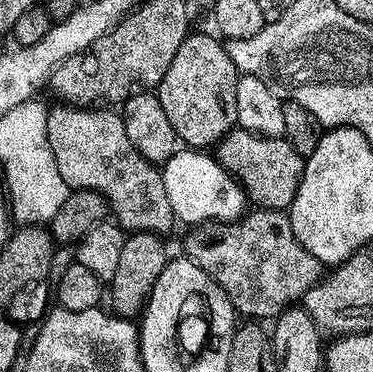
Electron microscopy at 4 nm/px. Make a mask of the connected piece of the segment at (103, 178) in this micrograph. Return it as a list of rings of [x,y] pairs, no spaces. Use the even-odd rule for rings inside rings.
[[[60,103],[46,110],[47,138],[49,147],[55,156],[57,171],[65,179],[68,190],[92,189],[106,198],[114,220],[124,230],[136,233],[158,233],[167,235],[177,225],[173,209],[169,205],[169,196],[165,193],[165,183],[158,164],[147,161],[133,147],[129,140],[129,131],[125,131],[123,117],[111,107],[80,107],[72,103]]]

